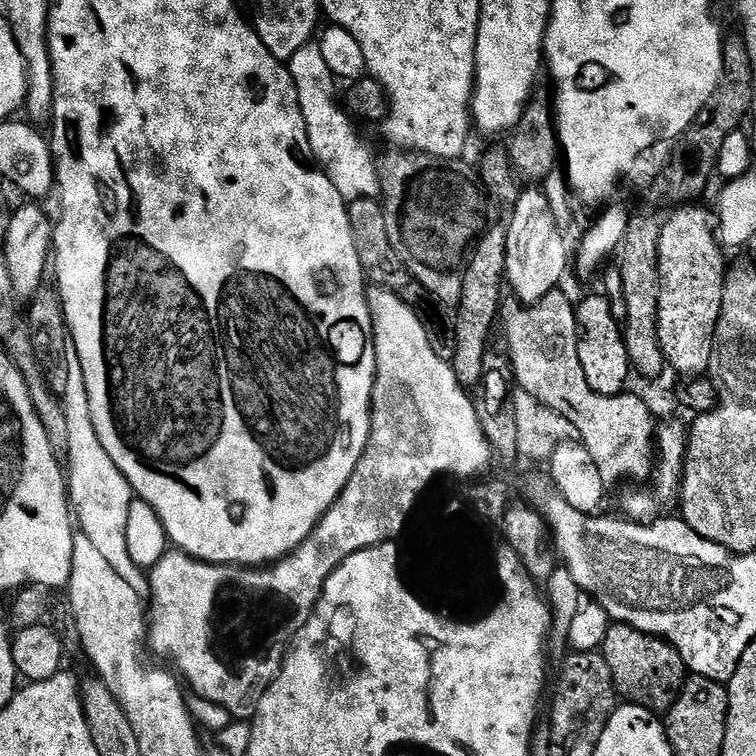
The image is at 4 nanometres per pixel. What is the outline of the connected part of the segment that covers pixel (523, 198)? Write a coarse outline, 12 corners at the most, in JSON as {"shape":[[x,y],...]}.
{"shape":[[525,187],[506,224],[521,305],[557,291],[570,250],[546,194]]}

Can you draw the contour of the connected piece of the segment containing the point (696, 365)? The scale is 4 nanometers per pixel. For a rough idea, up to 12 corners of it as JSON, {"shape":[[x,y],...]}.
{"shape":[[700,206],[660,224],[658,338],[680,378],[710,366],[725,253]]}

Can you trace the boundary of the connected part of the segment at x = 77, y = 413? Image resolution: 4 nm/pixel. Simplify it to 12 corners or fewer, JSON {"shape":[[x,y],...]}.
{"shape":[[66,350],[66,483],[79,531],[138,598],[130,558],[134,493],[102,450],[78,350]]}

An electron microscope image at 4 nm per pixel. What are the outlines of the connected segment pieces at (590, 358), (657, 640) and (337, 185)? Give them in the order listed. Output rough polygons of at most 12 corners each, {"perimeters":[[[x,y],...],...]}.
{"perimeters":[[[604,294],[576,305],[578,362],[594,394],[618,396],[633,371]],[[609,623],[602,654],[627,703],[667,713],[684,688],[678,650]],[[319,43],[286,67],[311,159],[345,202],[379,197],[380,173]]]}

